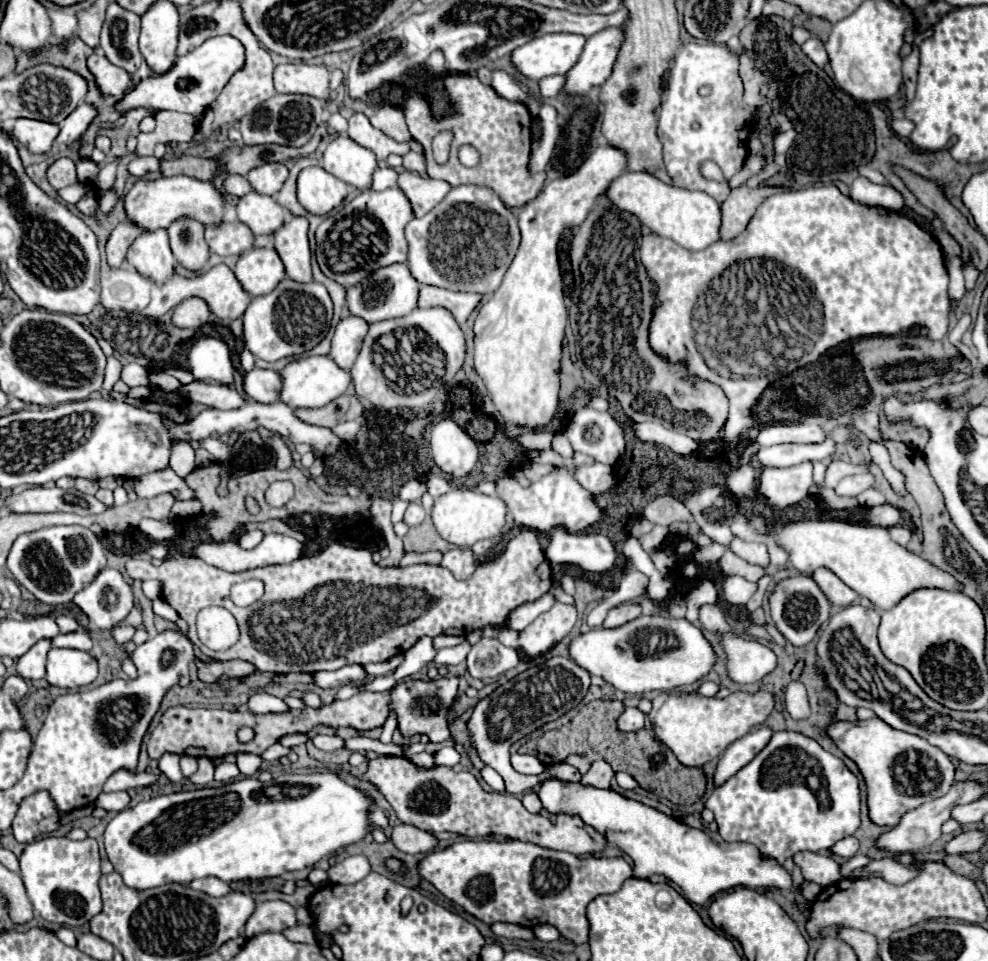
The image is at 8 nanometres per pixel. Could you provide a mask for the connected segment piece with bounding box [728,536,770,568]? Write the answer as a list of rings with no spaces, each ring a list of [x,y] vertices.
[[[734,536],[728,544],[728,548],[738,554],[740,558],[744,558],[748,564],[754,564],[754,566],[762,566],[762,568],[768,568],[770,564],[770,556],[768,556],[768,548],[764,544],[758,544],[758,542],[744,542],[740,540],[738,536]]]

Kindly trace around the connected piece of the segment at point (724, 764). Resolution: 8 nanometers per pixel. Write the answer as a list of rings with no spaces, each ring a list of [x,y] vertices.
[[[760,726],[752,732],[748,732],[746,736],[738,738],[736,742],[732,742],[726,752],[722,754],[718,768],[716,768],[716,776],[714,782],[716,786],[724,784],[724,780],[728,780],[730,776],[734,776],[742,766],[746,766],[748,762],[754,760],[754,756],[768,744],[768,740],[772,738],[772,730],[768,726]]]

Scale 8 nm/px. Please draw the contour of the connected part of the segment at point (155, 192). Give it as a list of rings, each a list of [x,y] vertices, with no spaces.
[[[190,176],[138,180],[134,188],[126,194],[124,204],[126,204],[128,218],[144,230],[168,228],[174,220],[180,220],[180,218],[192,218],[204,226],[218,226],[224,214],[222,192],[212,182],[196,180]]]

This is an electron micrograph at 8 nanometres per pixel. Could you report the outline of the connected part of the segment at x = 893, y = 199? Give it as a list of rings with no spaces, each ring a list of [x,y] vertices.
[[[858,176],[850,186],[850,198],[868,204],[868,206],[882,206],[886,210],[900,212],[904,208],[904,196],[894,186],[874,184],[864,176]]]

